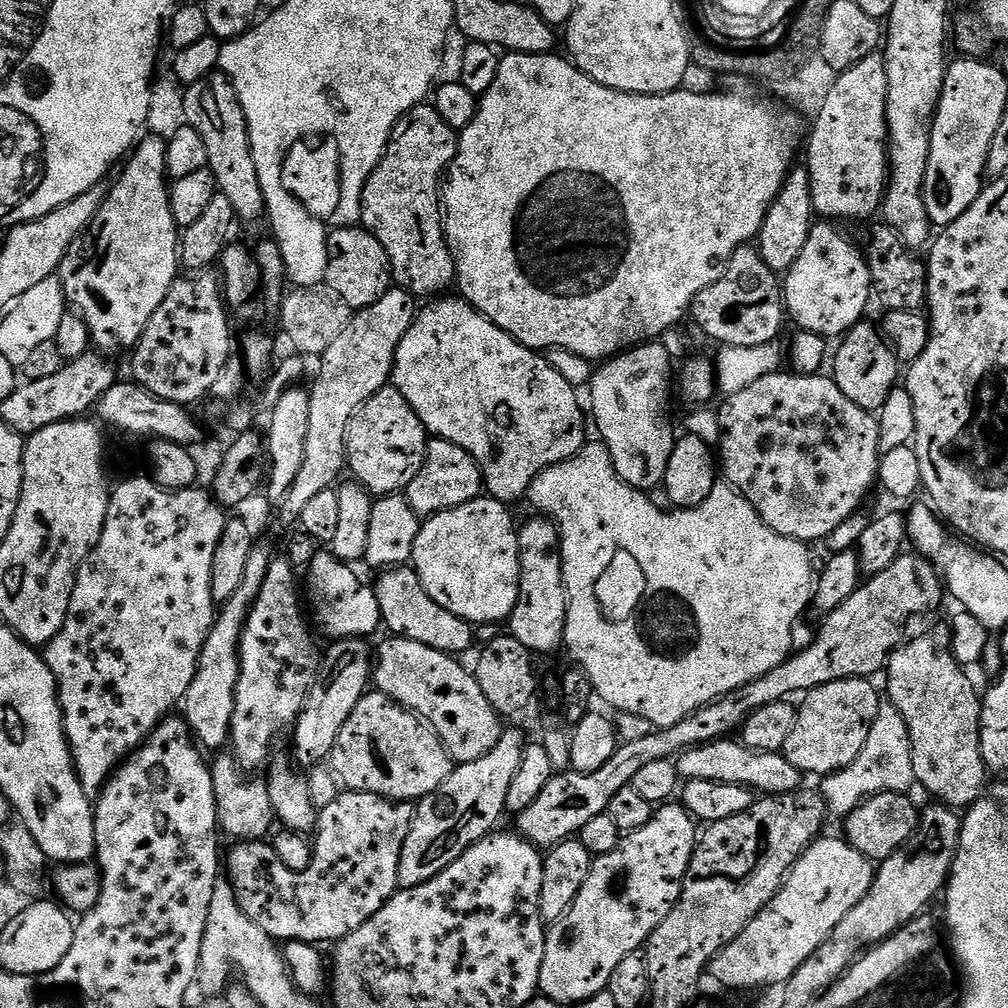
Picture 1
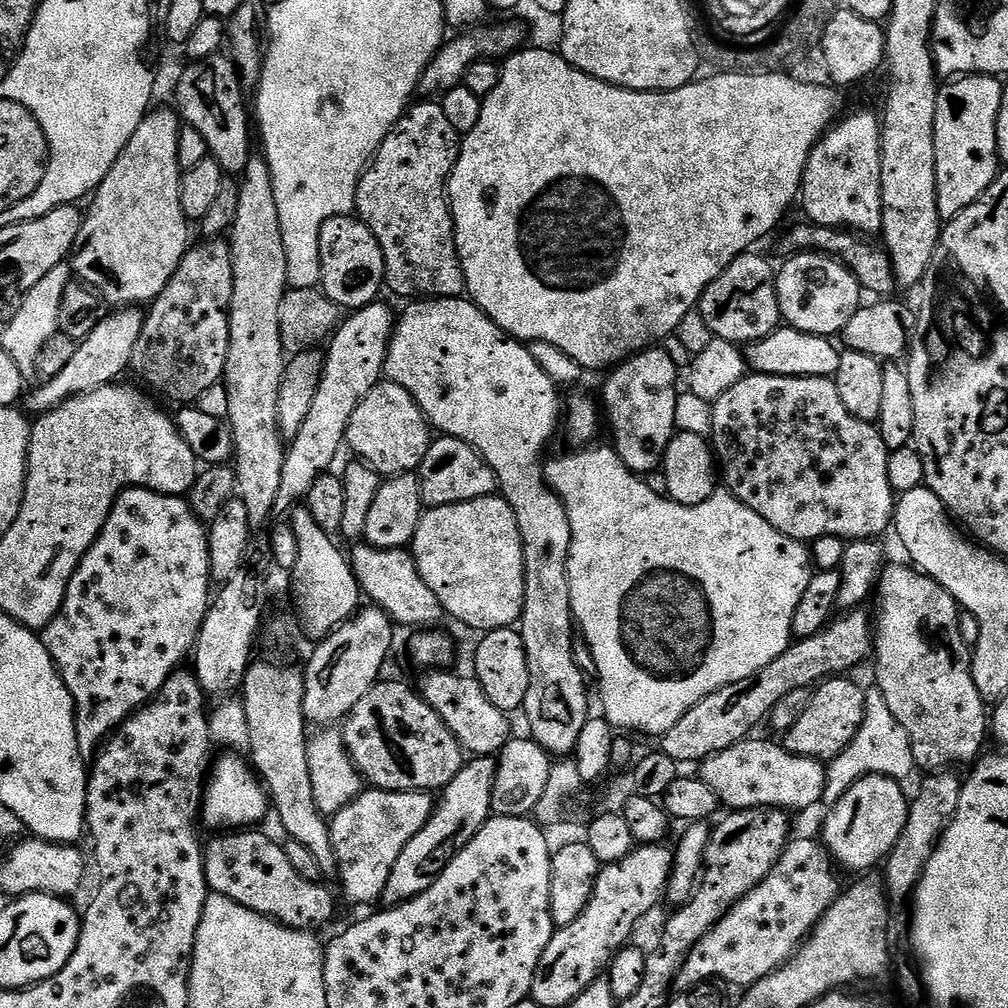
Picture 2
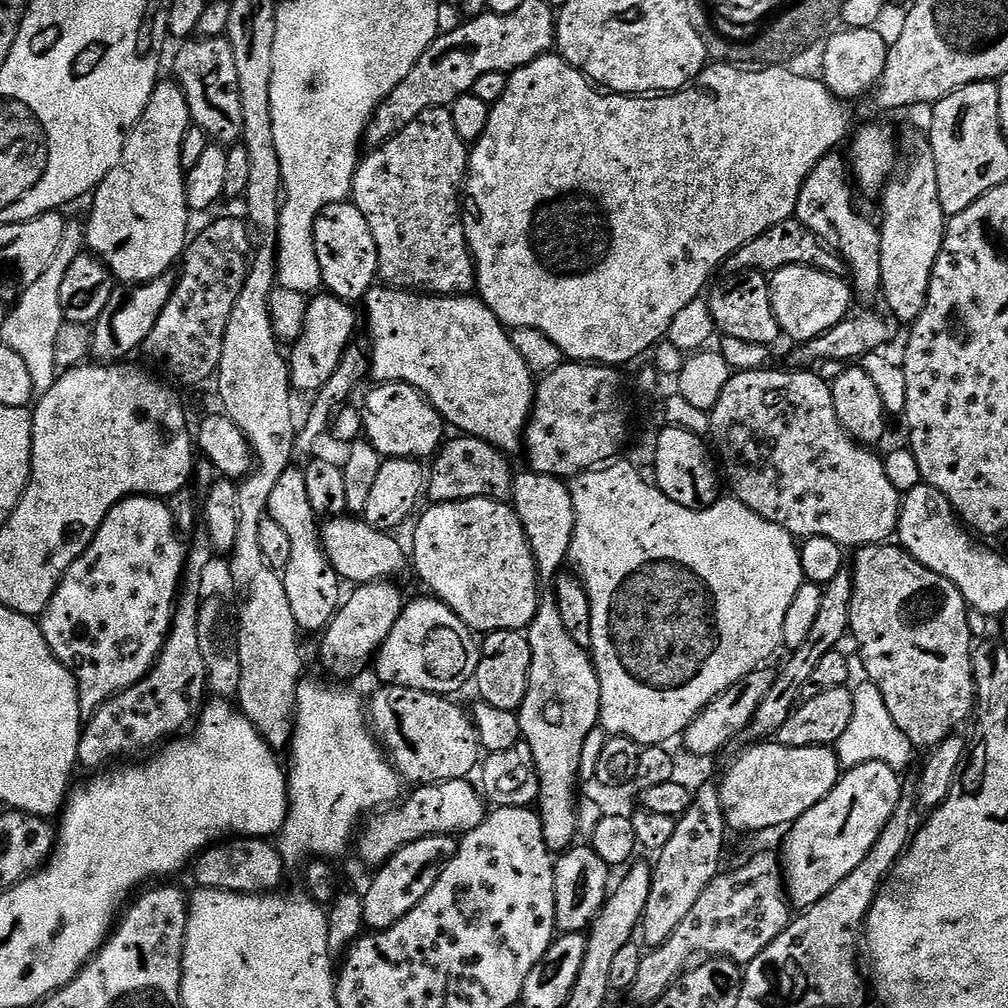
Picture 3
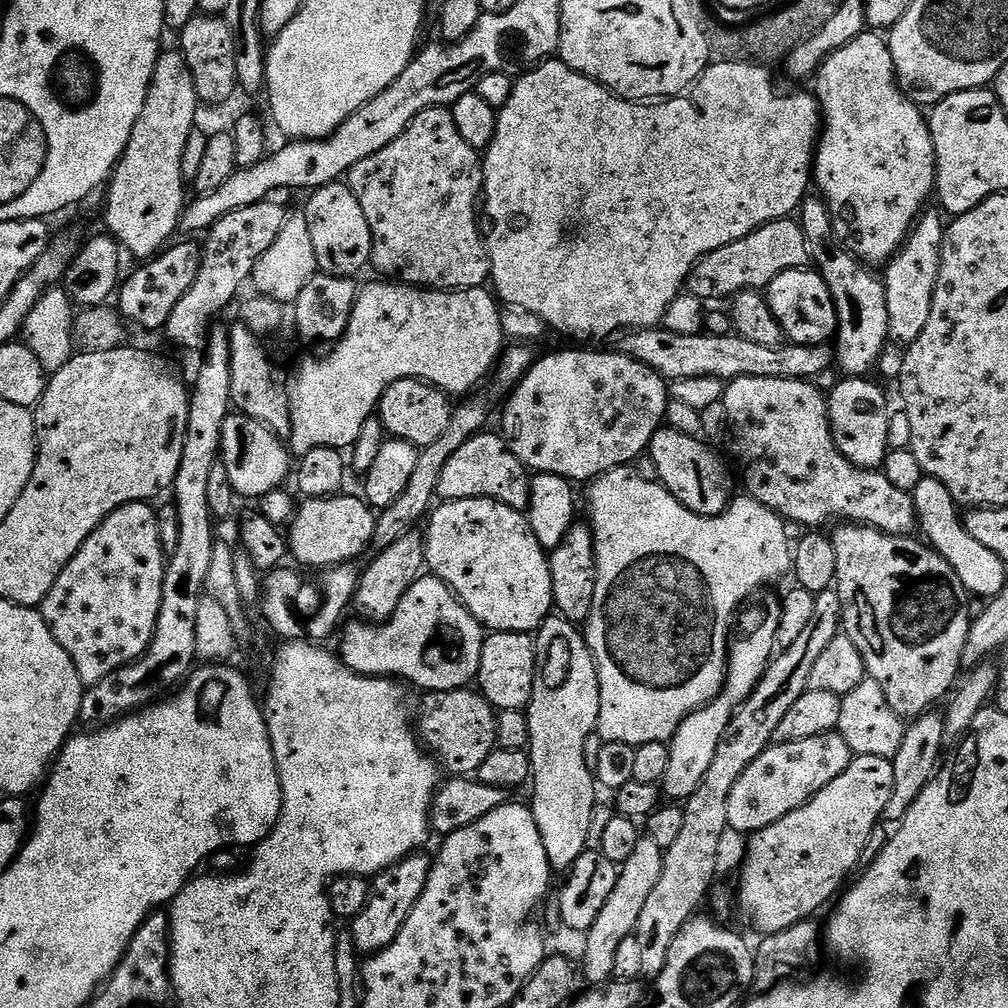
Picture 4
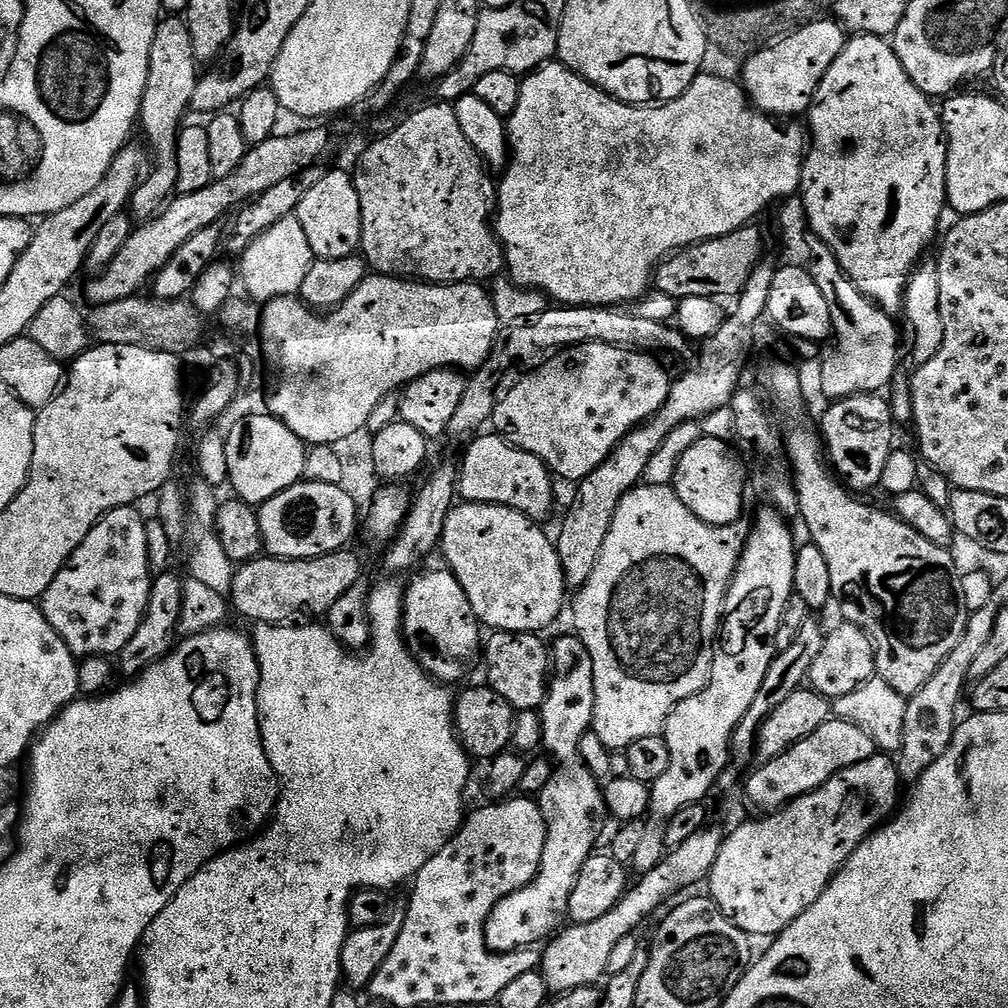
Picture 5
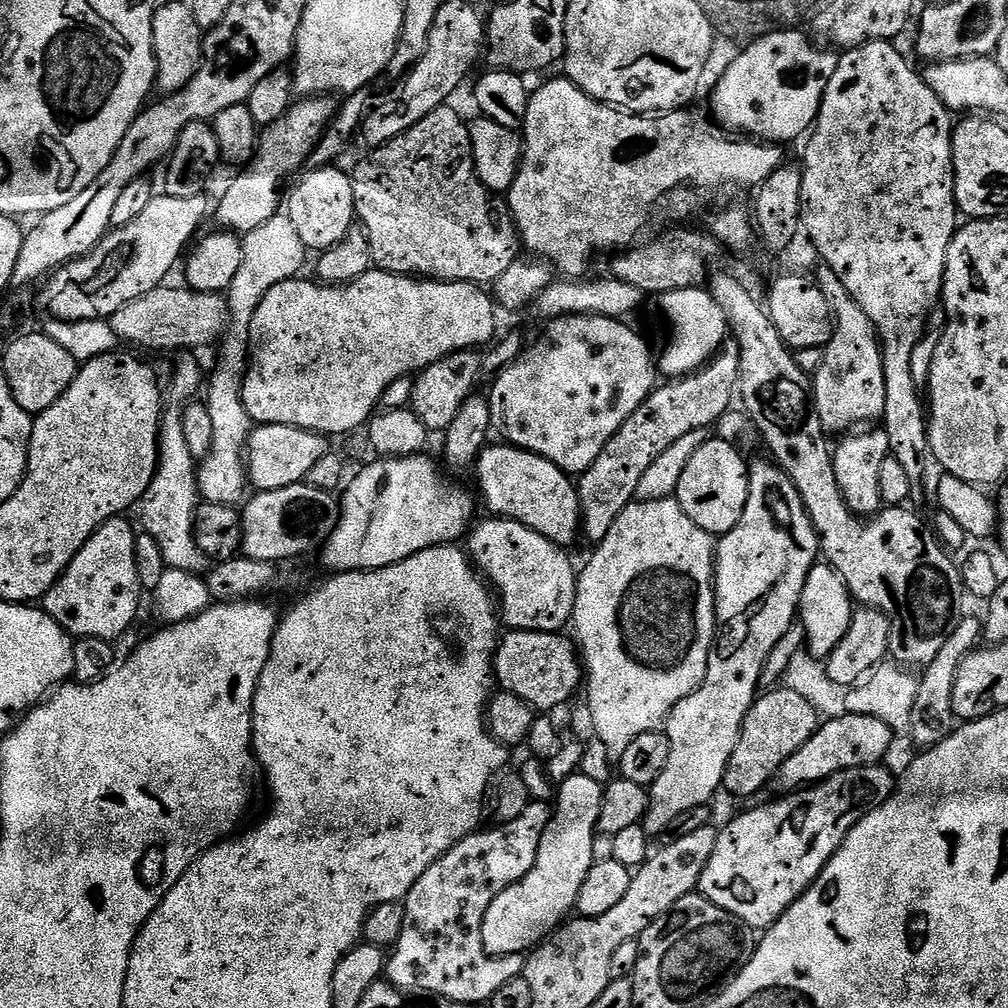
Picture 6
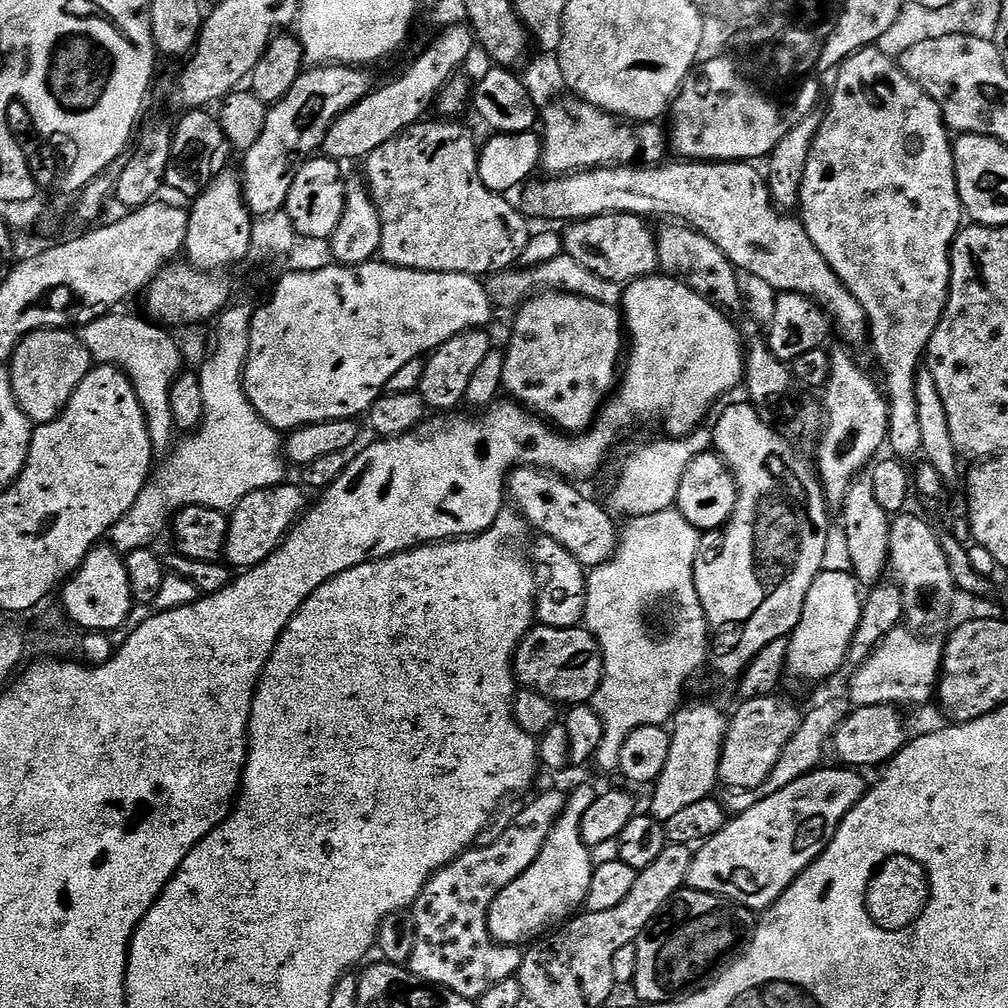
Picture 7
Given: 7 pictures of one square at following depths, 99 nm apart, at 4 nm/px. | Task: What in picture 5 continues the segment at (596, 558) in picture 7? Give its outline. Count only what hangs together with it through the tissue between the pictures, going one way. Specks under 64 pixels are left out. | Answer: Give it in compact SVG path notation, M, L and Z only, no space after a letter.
M480 434L467 445L464 461L459 461L458 496L469 504L497 504L518 510L531 520L544 522L552 512L556 496L552 493L554 477L534 454L516 448L495 434Z

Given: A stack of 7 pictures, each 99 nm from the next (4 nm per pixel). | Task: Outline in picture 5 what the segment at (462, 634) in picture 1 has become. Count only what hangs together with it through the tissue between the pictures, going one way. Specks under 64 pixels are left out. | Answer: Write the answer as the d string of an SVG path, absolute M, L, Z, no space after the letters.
M300 480L259 505L264 552L278 560L309 560L347 549L356 532L356 501L339 484Z

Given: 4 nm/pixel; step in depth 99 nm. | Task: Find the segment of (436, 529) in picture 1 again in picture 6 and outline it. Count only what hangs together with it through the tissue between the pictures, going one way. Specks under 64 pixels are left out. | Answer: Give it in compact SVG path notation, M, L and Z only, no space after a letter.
M487 519L469 531L466 551L485 581L498 593L498 612L503 623L509 629L522 632L567 629L576 601L578 579L577 565L572 565L571 558L564 553L567 551L517 520Z

